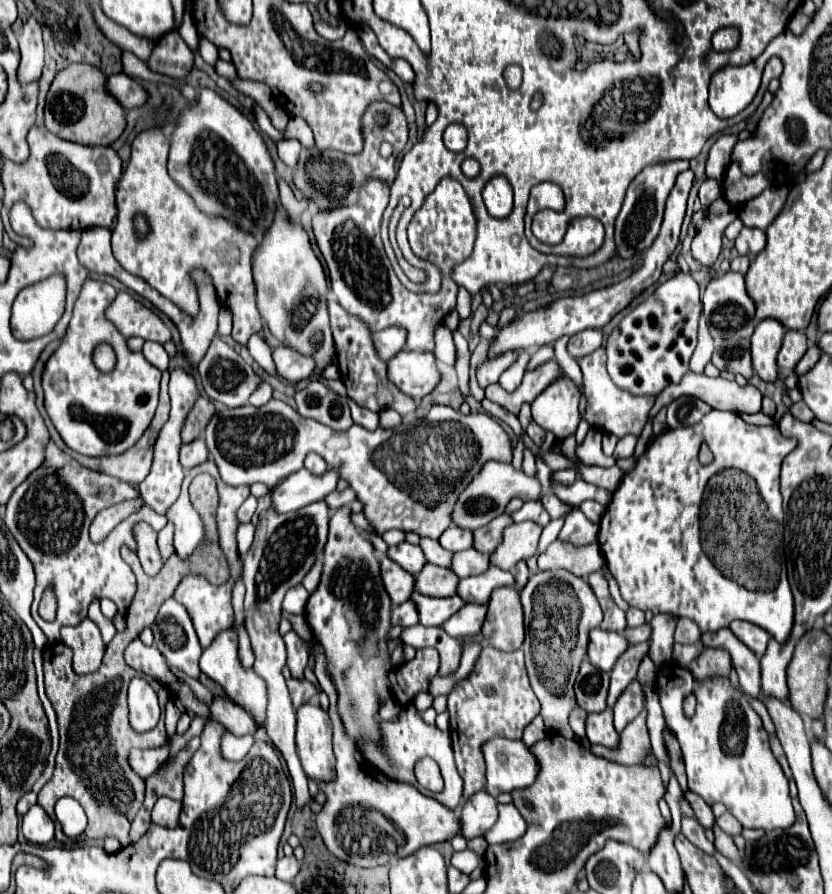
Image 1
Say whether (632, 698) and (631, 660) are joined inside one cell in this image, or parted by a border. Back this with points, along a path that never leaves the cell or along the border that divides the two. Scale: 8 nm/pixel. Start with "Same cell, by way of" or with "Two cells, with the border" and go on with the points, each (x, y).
Two cells, with the border (614, 708), (616, 701), (618, 701), (619, 699), (619, 696), (622, 695), (622, 693), (635, 680), (637, 680)

